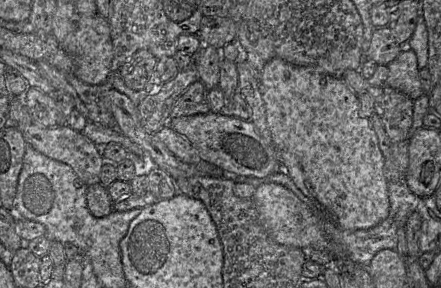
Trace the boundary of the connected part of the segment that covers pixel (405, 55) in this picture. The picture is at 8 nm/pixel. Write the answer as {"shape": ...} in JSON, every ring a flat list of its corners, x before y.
{"shape":[[409,47,403,48,387,68,388,86,407,95,413,101,424,93,418,75,417,57]]}

